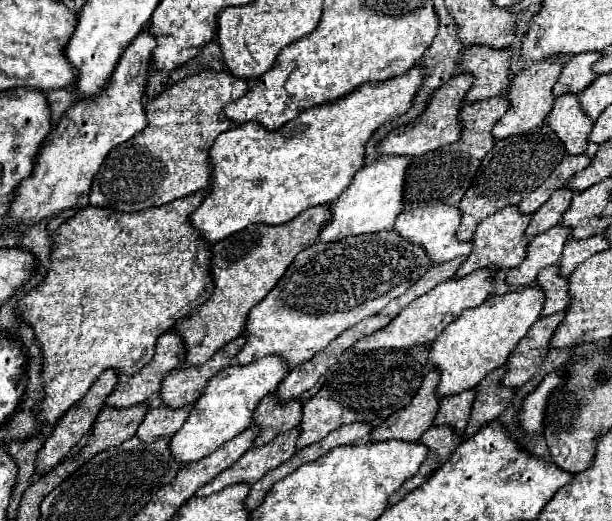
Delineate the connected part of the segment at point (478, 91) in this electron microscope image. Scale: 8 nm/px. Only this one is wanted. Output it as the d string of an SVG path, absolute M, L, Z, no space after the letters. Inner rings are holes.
M480 44L466 48L460 72L474 74L474 86L466 94L466 102L474 102L474 100L490 98L490 96L506 96L506 90L512 86L510 60L512 60L512 50L510 48L494 50L492 46L480 46Z

